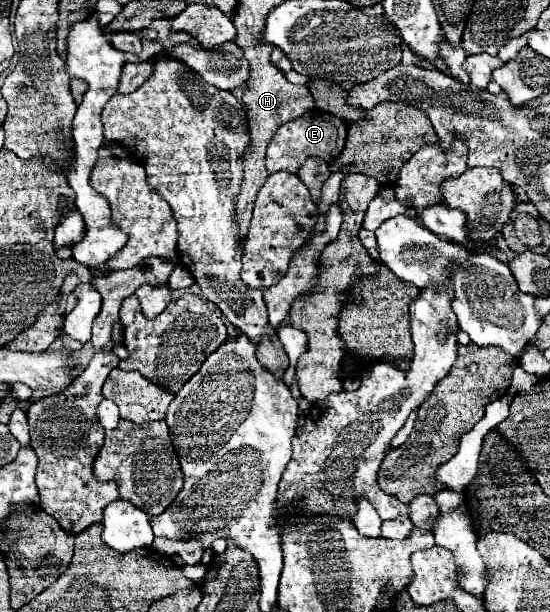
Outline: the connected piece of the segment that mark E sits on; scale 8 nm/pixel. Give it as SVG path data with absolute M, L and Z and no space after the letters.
M311 110L305 112L303 116L281 124L273 136L273 140L267 146L267 170L279 172L279 170L287 170L287 172L297 172L299 166L309 158L309 156L321 156L323 160L333 160L345 144L345 136L347 136L347 122L339 120L323 110Z

